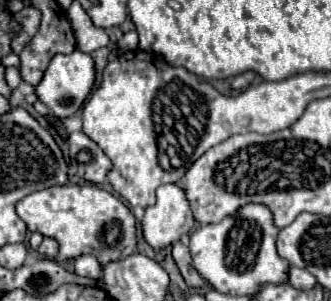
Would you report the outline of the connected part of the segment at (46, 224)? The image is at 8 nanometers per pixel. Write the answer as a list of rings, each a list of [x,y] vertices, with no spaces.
[[[95,185],[51,187],[27,195],[17,203],[17,215],[27,223],[29,231],[39,231],[45,237],[59,241],[59,261],[75,259],[77,255],[93,255],[101,269],[111,261],[121,261],[137,253],[137,227],[129,207]]]

